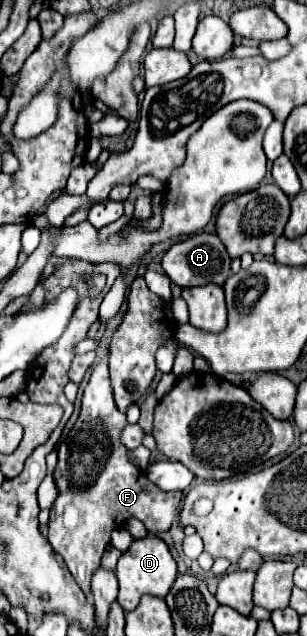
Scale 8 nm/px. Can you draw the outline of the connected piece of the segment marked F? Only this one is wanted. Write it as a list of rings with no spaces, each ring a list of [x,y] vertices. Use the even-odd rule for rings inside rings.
[[[109,352],[99,362],[83,392],[81,414],[65,442],[59,446],[59,462],[53,478],[59,488],[59,498],[51,508],[49,544],[63,556],[71,576],[91,602],[91,574],[101,564],[101,556],[111,542],[111,532],[121,528],[129,518],[137,518],[151,534],[167,532],[181,510],[183,492],[159,490],[147,474],[127,458],[127,448],[121,444],[121,430],[127,426],[125,414],[117,410],[109,380]]]

